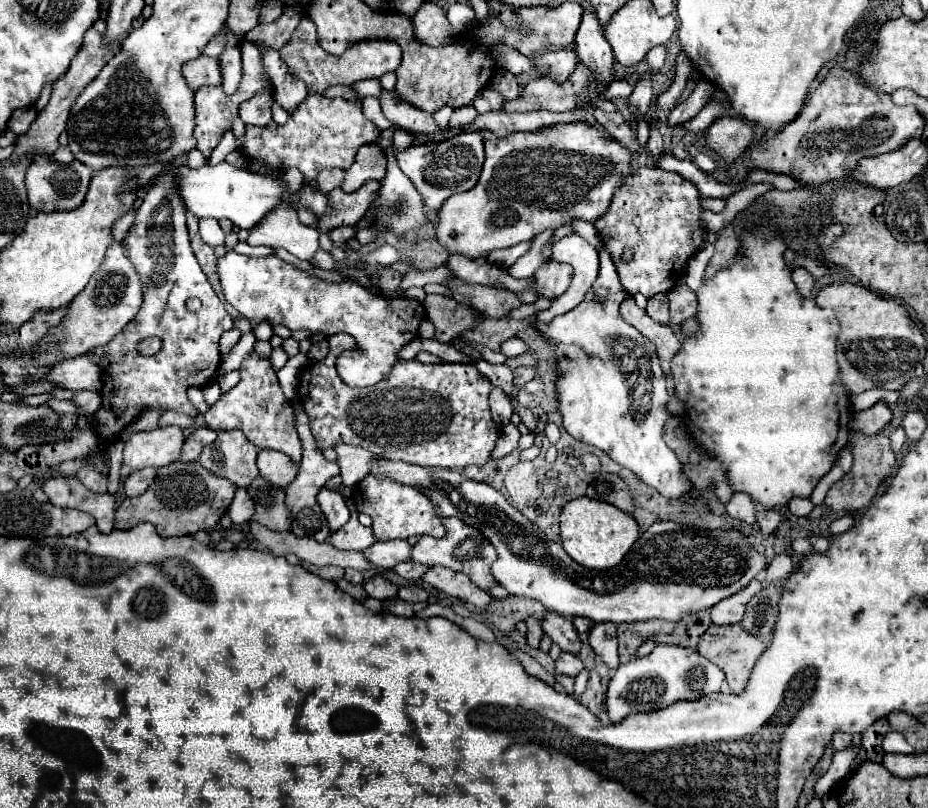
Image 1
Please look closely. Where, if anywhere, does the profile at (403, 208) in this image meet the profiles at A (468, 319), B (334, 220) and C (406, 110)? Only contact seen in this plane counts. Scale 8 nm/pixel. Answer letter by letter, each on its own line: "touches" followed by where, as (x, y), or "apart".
A: apart
B: touches (376, 194)
C: touches (406, 130)

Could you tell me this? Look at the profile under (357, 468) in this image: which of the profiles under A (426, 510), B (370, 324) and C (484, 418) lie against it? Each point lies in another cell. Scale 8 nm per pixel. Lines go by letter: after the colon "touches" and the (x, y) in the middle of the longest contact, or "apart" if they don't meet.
A: touches (360, 480)
B: apart
C: touches (356, 446)

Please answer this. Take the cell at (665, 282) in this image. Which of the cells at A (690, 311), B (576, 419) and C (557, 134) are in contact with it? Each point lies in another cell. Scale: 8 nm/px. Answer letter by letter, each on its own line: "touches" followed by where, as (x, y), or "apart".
A: touches (674, 286)
B: touches (616, 270)
C: touches (613, 196)

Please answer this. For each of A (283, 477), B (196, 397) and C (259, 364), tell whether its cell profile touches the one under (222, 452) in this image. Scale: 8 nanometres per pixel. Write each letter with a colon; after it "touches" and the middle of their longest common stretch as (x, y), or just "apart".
A: touches (256, 463)
B: apart
C: touches (244, 436)

